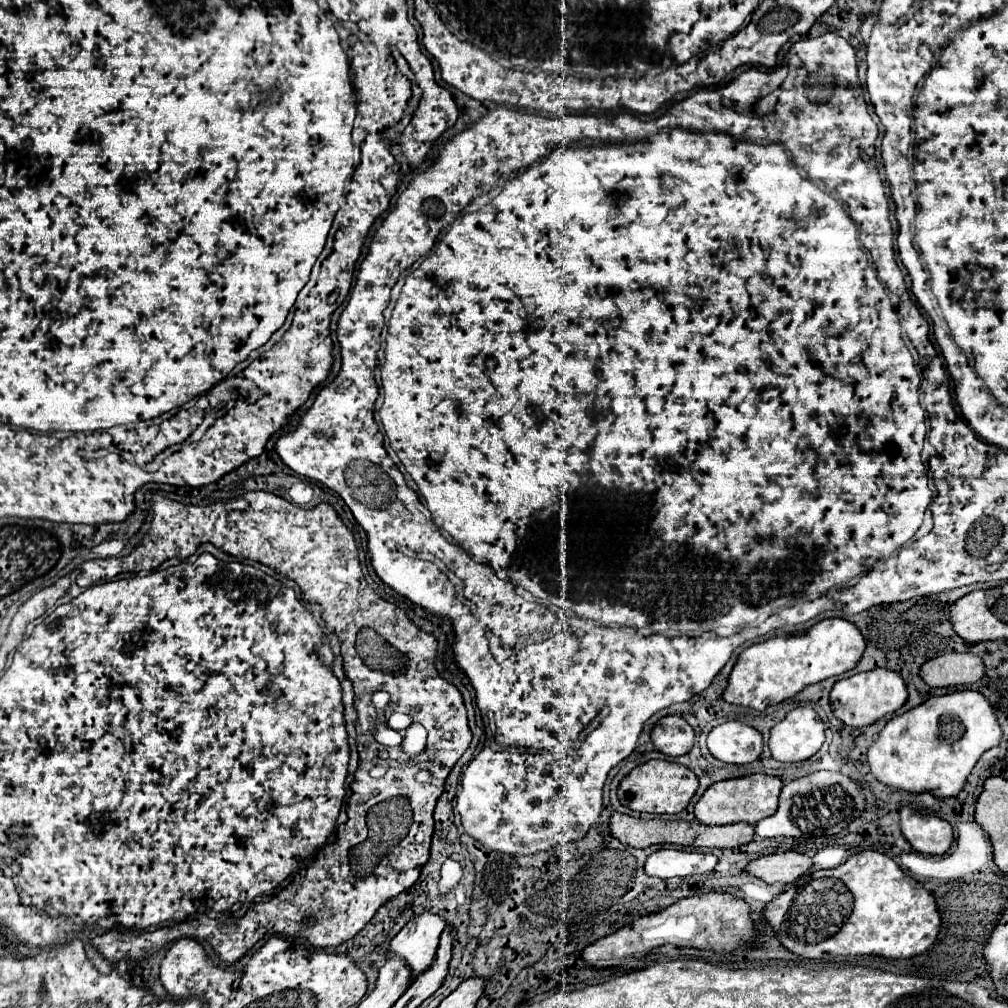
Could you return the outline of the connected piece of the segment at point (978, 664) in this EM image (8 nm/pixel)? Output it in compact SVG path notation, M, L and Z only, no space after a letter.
M948 653L924 663L920 675L930 687L954 687L976 683L986 671L984 661L974 653Z

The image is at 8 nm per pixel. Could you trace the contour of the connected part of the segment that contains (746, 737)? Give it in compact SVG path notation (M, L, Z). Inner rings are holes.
M726 721L710 731L708 749L722 763L752 763L762 753L762 733L740 721Z

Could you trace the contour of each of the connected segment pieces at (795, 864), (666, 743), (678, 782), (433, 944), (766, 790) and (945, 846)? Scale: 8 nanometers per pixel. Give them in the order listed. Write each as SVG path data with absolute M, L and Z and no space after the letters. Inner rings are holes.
M796 851L772 853L752 861L746 871L766 883L796 883L812 867L812 857Z
M668 715L656 723L652 741L662 753L670 757L686 755L694 745L694 729L680 715Z
M648 761L644 765L638 765L632 769L618 787L620 803L626 805L632 811L644 811L644 813L680 813L686 809L690 799L694 797L698 789L698 777L684 765L670 763L670 761Z
M422 913L408 921L404 929L390 941L388 957L400 957L408 965L412 975L410 981L432 967L444 925L444 919L438 915Z
M748 775L748 777L718 781L704 791L704 795L694 807L694 815L704 825L732 825L738 821L754 825L774 815L780 791L782 791L782 781L772 775Z
M910 807L900 809L902 835L914 851L922 855L944 855L952 845L952 825L936 815L912 813Z

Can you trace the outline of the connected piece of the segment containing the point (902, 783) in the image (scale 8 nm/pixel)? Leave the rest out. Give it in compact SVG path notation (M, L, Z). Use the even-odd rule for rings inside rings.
M952 691L946 695L930 697L922 705L892 717L880 731L878 741L868 749L868 765L872 769L872 775L892 789L904 789L910 793L932 793L936 797L956 797L962 791L966 777L974 769L980 755L996 747L1000 739L1002 729L996 721L990 701L980 691Z

